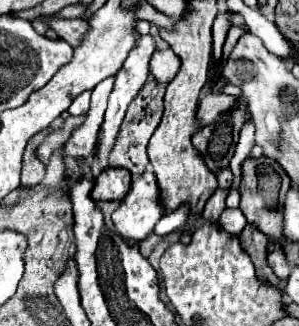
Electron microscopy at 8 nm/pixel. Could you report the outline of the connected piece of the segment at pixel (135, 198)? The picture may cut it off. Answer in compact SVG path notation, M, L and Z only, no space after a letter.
M145 172L131 184L131 190L121 200L121 206L113 212L117 236L127 244L139 244L163 216L163 206L157 204L159 190L153 172Z

